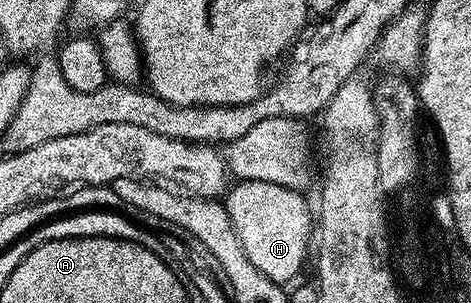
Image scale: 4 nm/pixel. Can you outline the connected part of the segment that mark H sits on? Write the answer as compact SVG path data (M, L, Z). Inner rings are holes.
M240 180L234 185L226 192L223 209L231 217L247 259L273 283L288 284L300 271L313 239L313 211L304 199L306 196L265 181Z

